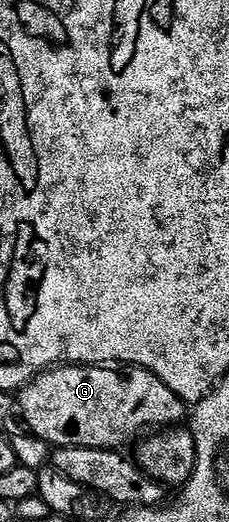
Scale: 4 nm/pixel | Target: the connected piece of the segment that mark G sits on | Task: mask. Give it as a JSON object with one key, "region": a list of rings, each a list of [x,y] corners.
{"region":[[[60,365],[36,373],[28,385],[18,390],[18,412],[35,436],[52,447],[85,447],[86,449],[122,450],[126,441],[134,442],[148,431],[178,426],[188,416],[188,406],[157,375],[138,367],[107,365]]]}

